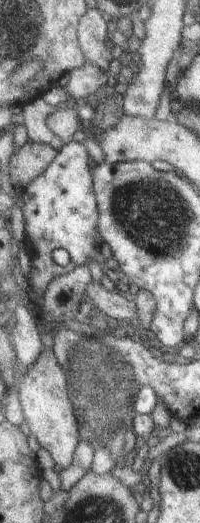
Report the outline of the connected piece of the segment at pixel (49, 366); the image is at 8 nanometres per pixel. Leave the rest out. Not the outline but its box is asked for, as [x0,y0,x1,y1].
[18,348,82,470]

